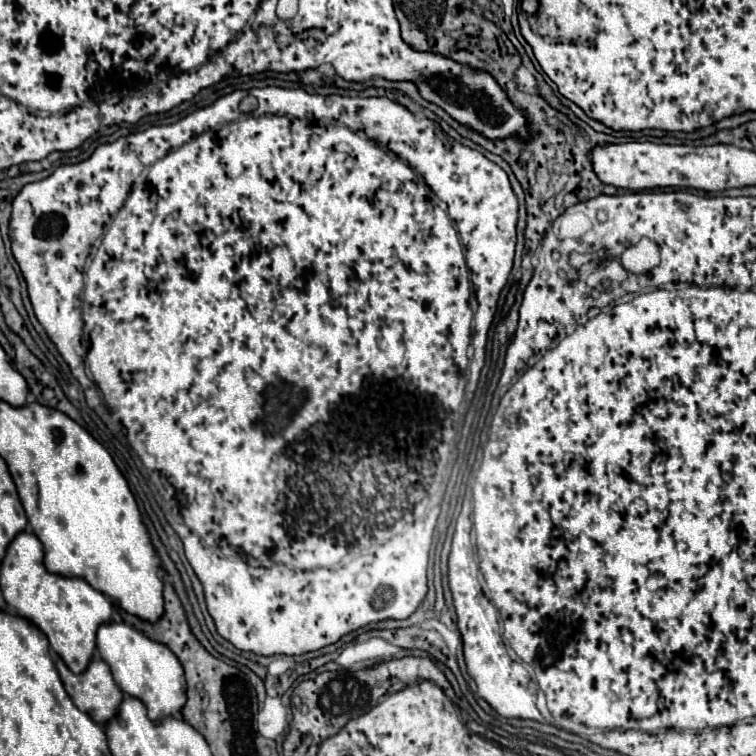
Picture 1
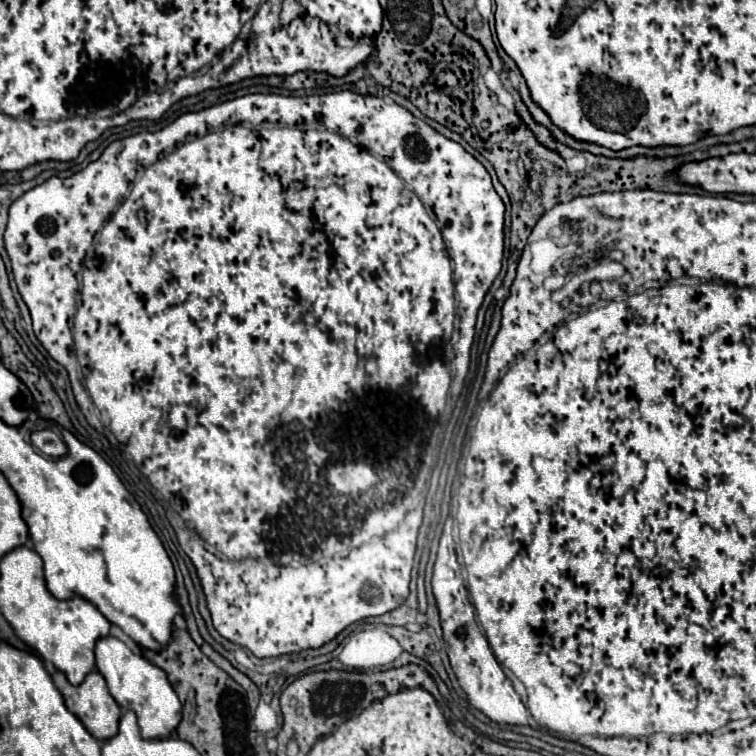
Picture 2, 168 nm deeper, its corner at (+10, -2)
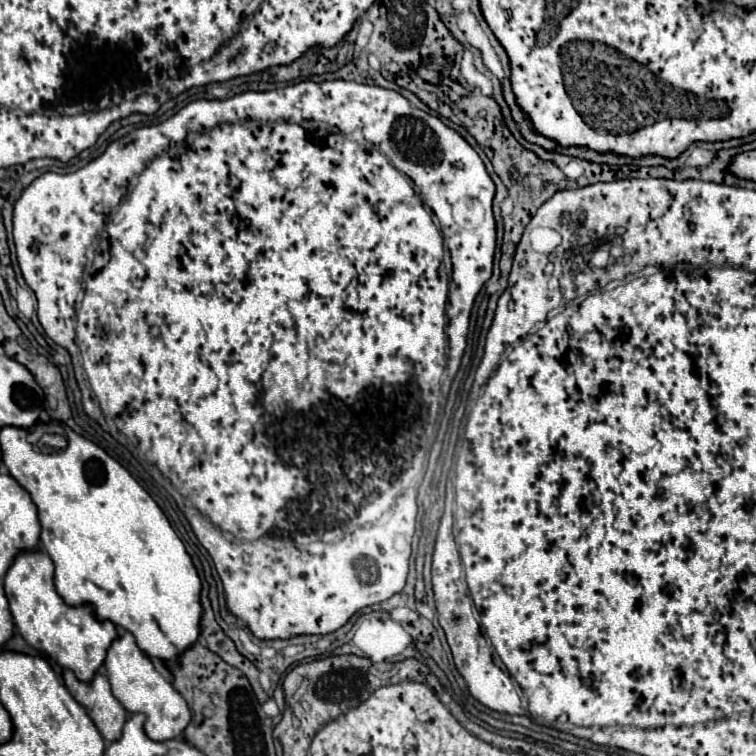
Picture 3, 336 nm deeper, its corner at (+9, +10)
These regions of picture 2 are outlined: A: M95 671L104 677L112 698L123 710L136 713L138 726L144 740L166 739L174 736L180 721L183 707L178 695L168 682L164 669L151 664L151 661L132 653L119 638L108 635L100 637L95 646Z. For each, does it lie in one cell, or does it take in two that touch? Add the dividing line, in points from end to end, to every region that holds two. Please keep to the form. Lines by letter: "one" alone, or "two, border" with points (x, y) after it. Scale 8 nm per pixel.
A: one

